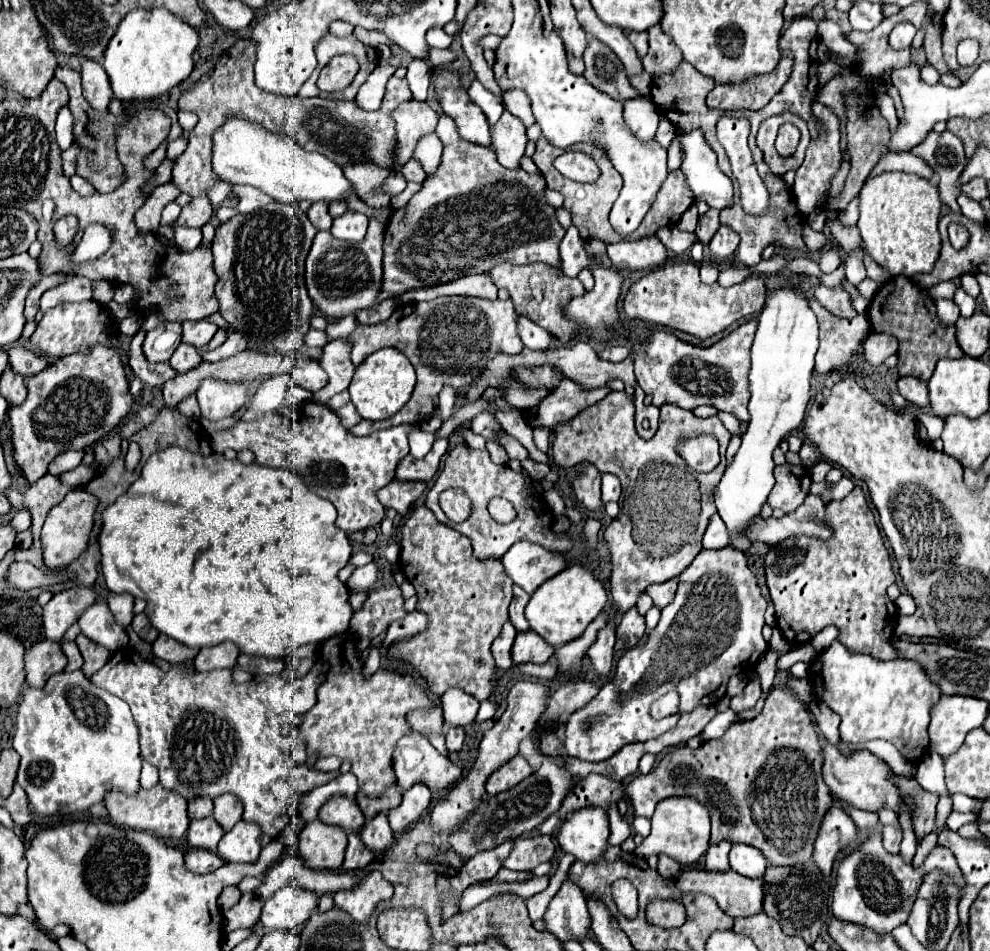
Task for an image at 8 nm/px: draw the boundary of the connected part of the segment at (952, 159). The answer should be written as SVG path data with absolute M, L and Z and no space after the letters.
M949 130L943 134L929 132L927 140L911 152L923 158L939 176L941 202L947 204L951 210L959 212L959 206L957 206L957 196L961 194L959 176L967 164L963 142Z

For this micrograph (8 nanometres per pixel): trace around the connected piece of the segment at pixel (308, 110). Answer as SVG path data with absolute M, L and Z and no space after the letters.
M247 38L239 40L221 54L215 70L209 74L207 80L199 80L191 88L183 90L179 96L179 110L195 112L199 116L199 122L189 134L187 150L175 160L173 166L171 182L179 186L181 192L187 192L193 198L191 204L181 210L177 224L187 228L203 228L213 216L213 208L207 200L207 190L217 184L215 174L211 170L211 138L217 126L221 126L227 116L239 116L261 124L269 132L291 136L307 152L325 154L339 166L345 166L349 162L373 160L381 168L391 168L395 148L395 122L391 118L391 112L409 98L411 90L407 80L399 80L395 76L387 82L387 92L381 110L377 112L365 112L357 104L347 100L335 102L323 98L299 98L263 92L255 86L253 80L253 44Z

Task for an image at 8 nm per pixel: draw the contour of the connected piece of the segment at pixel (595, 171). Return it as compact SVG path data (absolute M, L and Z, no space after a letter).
M565 152L555 158L555 168L571 180L593 182L599 176L599 168L585 152Z

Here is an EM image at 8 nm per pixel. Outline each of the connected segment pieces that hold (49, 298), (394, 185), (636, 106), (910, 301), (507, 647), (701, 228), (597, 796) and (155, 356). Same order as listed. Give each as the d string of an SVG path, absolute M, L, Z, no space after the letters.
M65 278L61 284L57 284L55 288L49 288L43 296L41 296L41 310L49 310L57 304L65 304L65 302L81 302L81 300L89 300L93 292L93 282L89 278Z
M393 170L393 172L389 174L389 178L387 178L387 182L385 182L383 190L385 190L385 192L389 192L389 194L393 196L393 194L403 192L403 190L405 190L405 186L407 186L407 182L405 182L405 178L401 176L401 172L399 172L399 170Z
M635 98L623 102L623 118L629 124L631 132L635 132L641 140L653 140L657 132L659 112L653 102L647 98Z
M897 276L889 278L887 284L883 284L875 298L871 300L867 318L871 320L871 332L887 332L897 338L897 372L899 376L913 376L923 382L927 382L935 370L935 364L941 358L949 356L949 350L953 348L953 358L963 358L957 340L955 340L955 328L939 324L939 316L935 310L935 300L919 286L915 286L909 278Z
M505 622L501 628L501 634L491 644L491 654L495 658L497 668L501 668L501 670L509 670L513 664L511 662L511 644L515 640L515 634L517 634L517 630L513 628L513 624Z
M709 210L707 214L703 214L697 222L697 238L701 244L709 244L709 240L713 238L713 232L719 228L719 210Z
M773 688L757 718L735 722L725 732L723 738L705 742L697 750L691 750L689 746L673 750L659 762L655 770L635 778L631 784L619 784L599 774L585 776L583 780L579 780L579 784L575 784L575 788L571 788L571 792L567 792L561 808L557 810L557 816L565 820L565 816L569 816L573 810L589 804L607 808L609 802L619 802L623 796L627 796L635 806L637 816L651 818L657 802L661 802L663 798L693 796L711 812L711 822L713 822L711 842L731 840L731 842L749 844L761 850L761 854L775 866L805 864L813 856L813 842L817 838L819 822L823 820L827 808L833 806L831 792L821 776L821 766L823 766L821 746L815 726L809 718L809 712L791 690Z
M169 322L149 330L143 342L143 354L149 362L167 362L181 342L181 324Z

